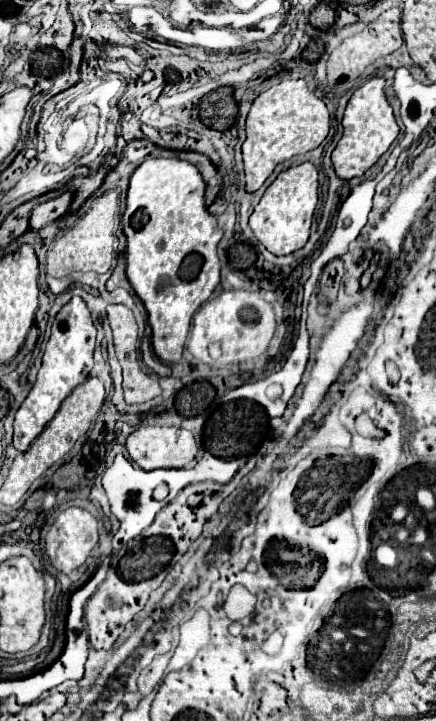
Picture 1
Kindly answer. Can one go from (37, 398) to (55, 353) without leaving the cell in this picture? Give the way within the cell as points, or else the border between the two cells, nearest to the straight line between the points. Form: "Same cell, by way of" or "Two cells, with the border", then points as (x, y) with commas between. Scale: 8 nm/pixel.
Same cell, by way of (51, 377)

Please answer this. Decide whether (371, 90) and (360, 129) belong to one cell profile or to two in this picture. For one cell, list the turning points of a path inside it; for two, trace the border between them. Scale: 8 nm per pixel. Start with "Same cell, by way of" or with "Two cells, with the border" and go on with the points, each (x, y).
Same cell, by way of (358, 109)

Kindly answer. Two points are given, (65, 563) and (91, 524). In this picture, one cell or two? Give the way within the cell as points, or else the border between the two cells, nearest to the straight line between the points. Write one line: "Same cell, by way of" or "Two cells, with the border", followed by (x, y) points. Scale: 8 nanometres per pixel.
Same cell, by way of (77, 544)

